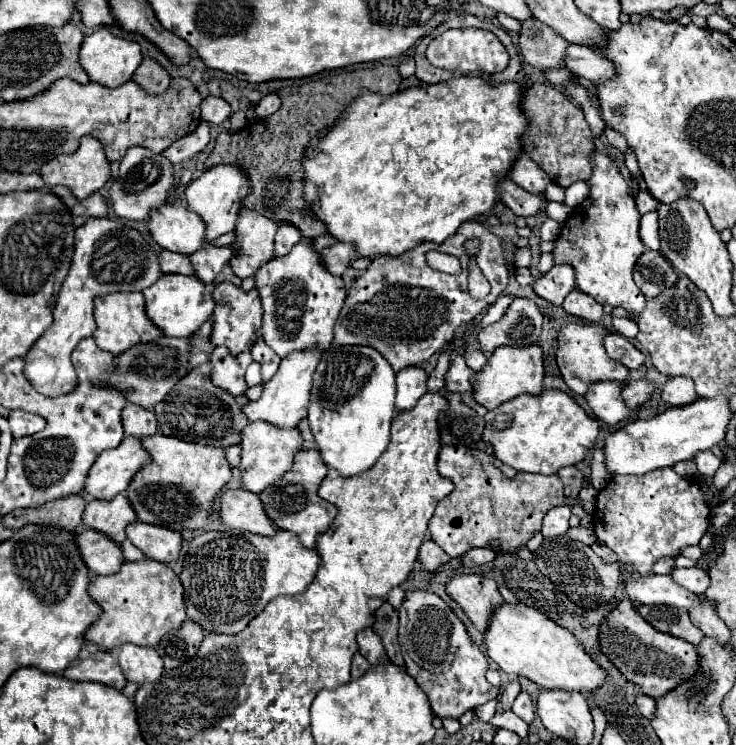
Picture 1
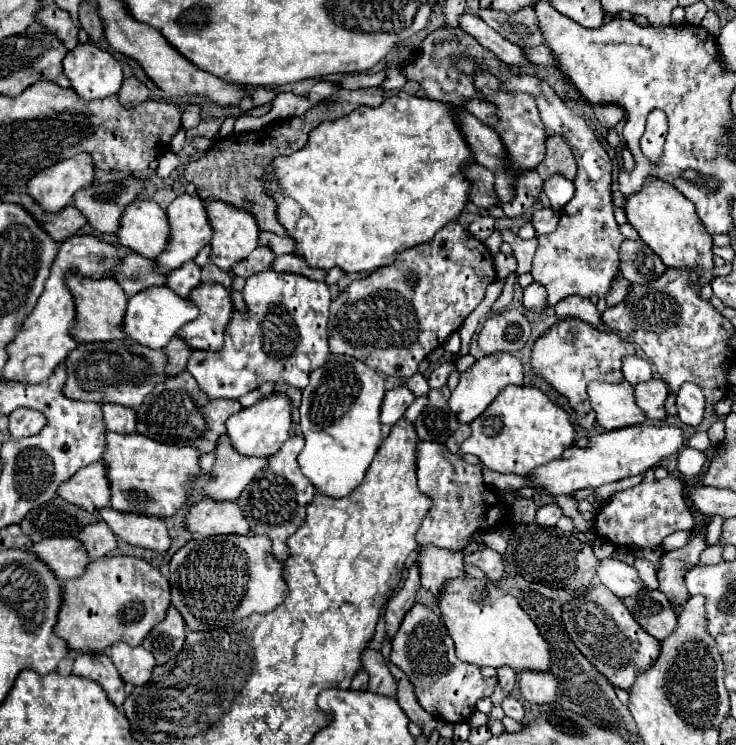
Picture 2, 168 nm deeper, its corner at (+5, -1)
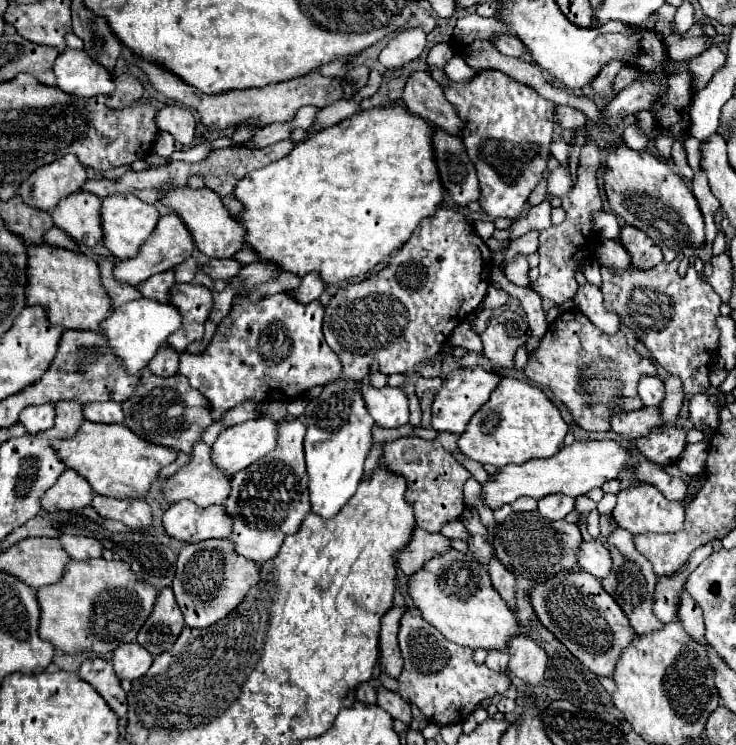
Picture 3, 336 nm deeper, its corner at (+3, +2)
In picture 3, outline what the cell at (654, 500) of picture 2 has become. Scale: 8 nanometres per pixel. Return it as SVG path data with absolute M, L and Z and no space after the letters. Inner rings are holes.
M632 485L626 491L620 491L612 517L618 523L618 527L630 531L632 535L636 533L674 533L684 527L682 501L668 501L652 485Z

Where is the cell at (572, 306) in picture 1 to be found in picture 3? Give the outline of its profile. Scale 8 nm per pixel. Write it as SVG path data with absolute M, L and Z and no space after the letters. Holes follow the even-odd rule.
M580 285L578 293L574 295L574 305L604 333L616 333L620 329L620 317L604 307L602 293L596 285Z

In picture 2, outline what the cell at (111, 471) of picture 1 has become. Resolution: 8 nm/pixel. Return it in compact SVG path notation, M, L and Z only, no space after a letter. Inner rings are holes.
M98 460L96 464L90 464L88 468L82 468L76 472L70 480L66 480L58 488L58 496L62 496L66 502L72 502L94 516L108 506L110 502L110 484L108 484L108 464Z

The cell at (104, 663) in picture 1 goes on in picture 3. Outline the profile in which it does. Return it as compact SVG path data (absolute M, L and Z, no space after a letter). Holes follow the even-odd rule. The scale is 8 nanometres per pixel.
M88 659L82 663L78 677L86 683L90 683L100 695L102 699L108 703L108 707L118 715L118 717L126 717L128 705L126 705L126 693L120 687L120 679L114 675L110 661L106 659Z

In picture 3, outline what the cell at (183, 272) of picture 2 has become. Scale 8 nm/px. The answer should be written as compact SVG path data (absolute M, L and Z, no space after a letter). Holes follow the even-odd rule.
M164 271L164 273L158 273L156 277L146 279L142 285L138 285L138 291L146 299L164 303L164 301L168 301L168 291L172 285L174 285L174 273Z

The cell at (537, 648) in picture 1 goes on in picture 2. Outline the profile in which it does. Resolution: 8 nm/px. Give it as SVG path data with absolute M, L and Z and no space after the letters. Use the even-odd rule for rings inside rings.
M472 576L450 580L444 592L438 596L438 602L442 610L442 620L454 640L456 654L460 660L476 664L478 668L508 666L516 674L526 670L552 670L550 648L544 642L540 630L536 630L536 624L520 608L514 596L500 590L490 580L484 582Z

